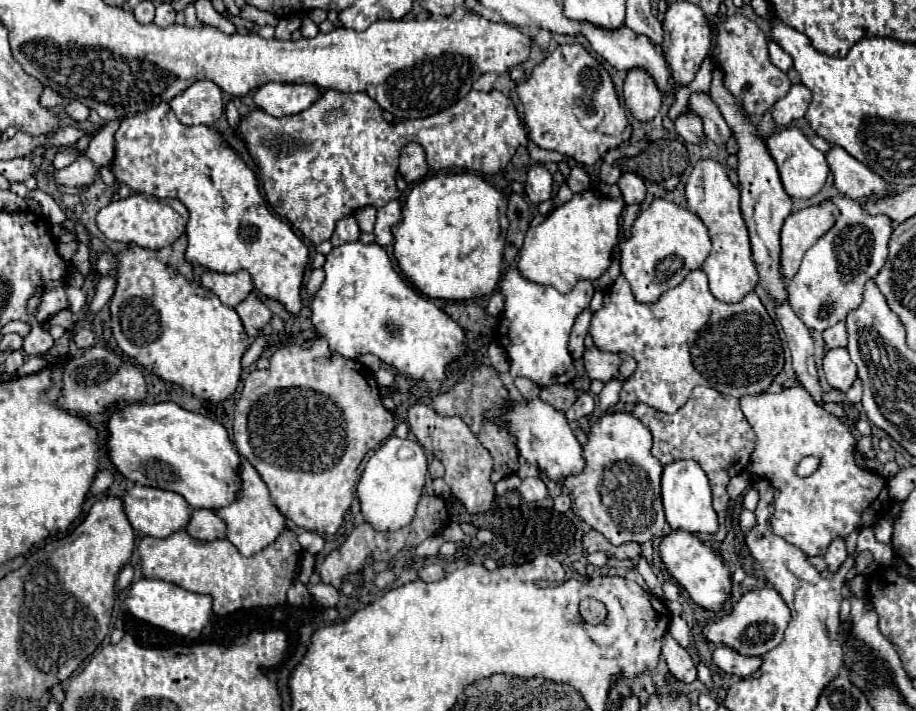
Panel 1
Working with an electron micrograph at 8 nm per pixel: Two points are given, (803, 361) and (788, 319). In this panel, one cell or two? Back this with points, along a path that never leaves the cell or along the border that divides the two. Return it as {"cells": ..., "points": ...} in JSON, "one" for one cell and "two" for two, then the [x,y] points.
{"cells":"one","points":[[800,340]]}

